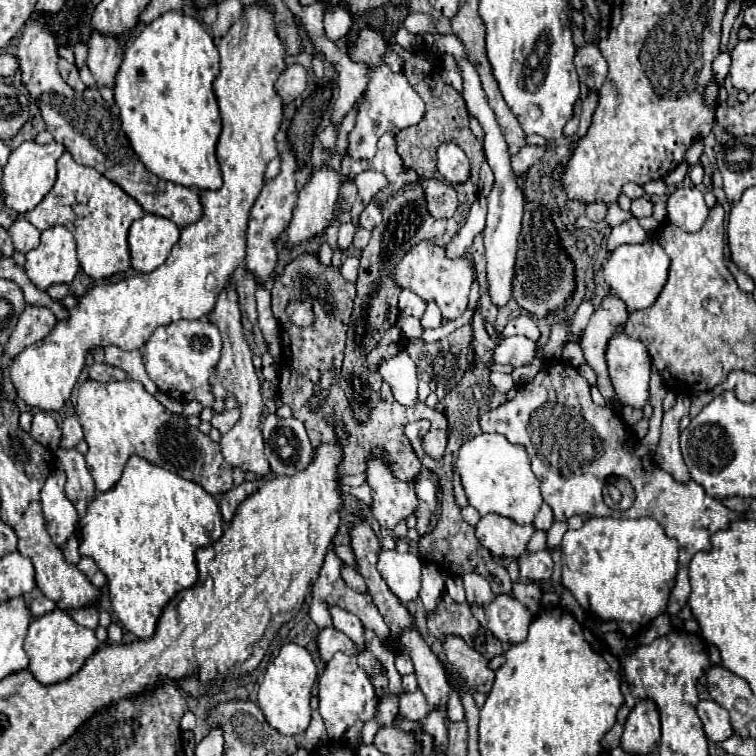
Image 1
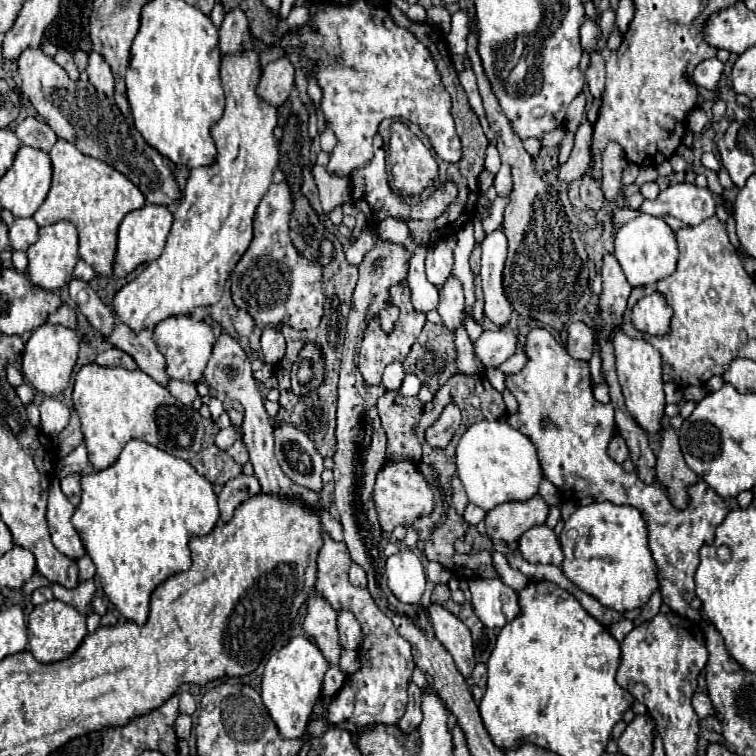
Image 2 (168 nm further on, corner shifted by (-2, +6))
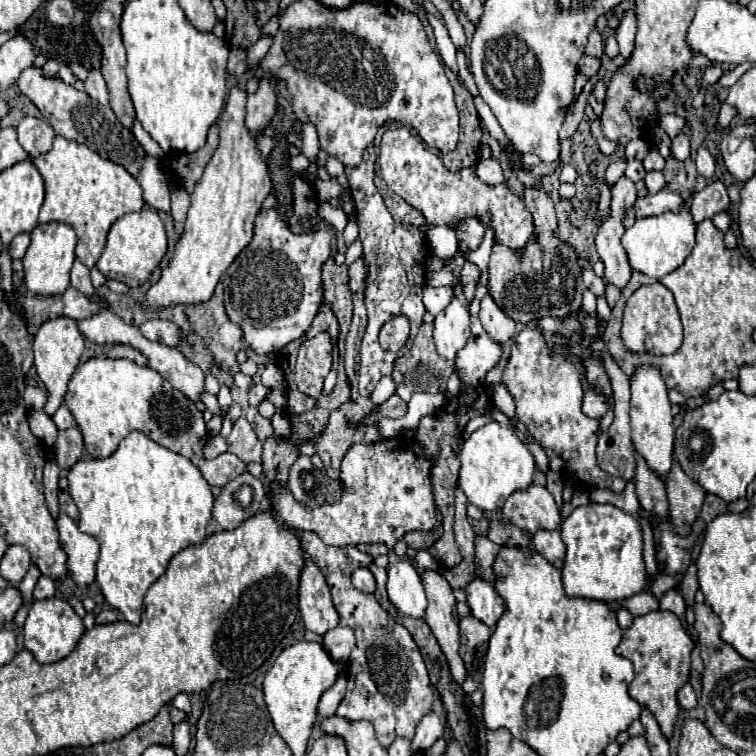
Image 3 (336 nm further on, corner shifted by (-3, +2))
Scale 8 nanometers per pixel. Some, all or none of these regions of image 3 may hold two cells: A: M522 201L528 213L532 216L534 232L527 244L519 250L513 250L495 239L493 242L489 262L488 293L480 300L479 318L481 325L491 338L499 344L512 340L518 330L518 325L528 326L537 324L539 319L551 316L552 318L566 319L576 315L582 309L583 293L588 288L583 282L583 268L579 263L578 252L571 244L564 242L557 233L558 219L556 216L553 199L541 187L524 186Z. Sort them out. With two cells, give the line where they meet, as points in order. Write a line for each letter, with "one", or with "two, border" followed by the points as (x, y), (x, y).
A: two, border (488, 292), (498, 306), (517, 325)

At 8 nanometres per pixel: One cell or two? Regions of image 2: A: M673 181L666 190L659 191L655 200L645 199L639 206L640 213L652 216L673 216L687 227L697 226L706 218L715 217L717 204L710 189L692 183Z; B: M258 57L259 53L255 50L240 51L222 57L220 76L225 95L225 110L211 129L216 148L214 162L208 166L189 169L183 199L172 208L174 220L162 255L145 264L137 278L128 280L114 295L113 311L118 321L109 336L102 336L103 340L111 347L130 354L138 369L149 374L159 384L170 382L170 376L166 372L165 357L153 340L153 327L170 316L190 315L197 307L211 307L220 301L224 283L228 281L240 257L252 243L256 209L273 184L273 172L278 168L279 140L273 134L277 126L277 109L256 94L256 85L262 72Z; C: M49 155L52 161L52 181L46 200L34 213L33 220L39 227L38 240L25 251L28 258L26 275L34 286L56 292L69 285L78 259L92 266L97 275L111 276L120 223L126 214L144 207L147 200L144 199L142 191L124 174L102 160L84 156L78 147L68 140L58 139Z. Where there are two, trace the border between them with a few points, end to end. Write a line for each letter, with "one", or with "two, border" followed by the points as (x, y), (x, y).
A: one
B: two, border (118, 321), (125, 323), (134, 331), (143, 328), (152, 329)
C: two, border (39, 227), (56, 221), (69, 221), (77, 232), (77, 254), (79, 258)

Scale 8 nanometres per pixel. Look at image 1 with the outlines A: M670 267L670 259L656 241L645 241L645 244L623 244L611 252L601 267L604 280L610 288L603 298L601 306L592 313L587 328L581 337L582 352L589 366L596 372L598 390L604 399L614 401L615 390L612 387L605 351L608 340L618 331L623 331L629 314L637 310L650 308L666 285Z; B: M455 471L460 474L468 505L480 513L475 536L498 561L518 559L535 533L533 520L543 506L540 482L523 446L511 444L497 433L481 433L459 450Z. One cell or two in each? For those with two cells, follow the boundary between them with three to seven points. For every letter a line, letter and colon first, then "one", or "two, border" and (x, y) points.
A: two, border (609, 293), (617, 296), (629, 313)
B: two, border (480, 516), (487, 513), (497, 513), (507, 516), (520, 524), (532, 524)

